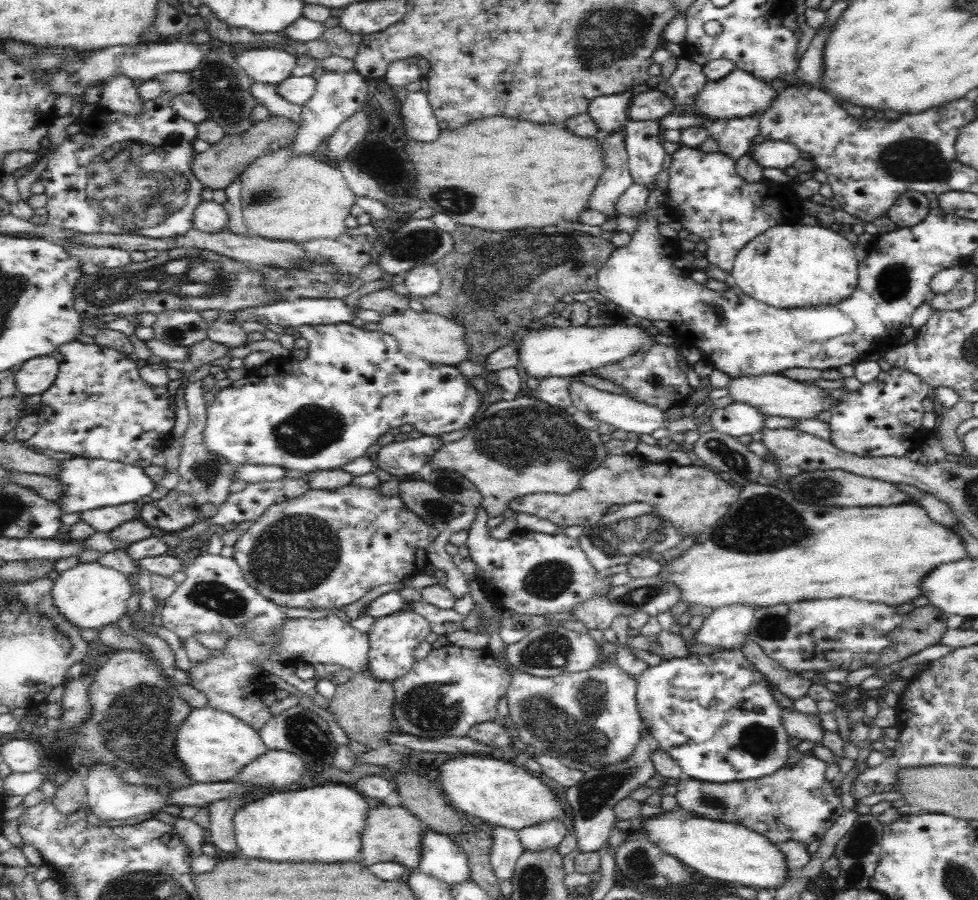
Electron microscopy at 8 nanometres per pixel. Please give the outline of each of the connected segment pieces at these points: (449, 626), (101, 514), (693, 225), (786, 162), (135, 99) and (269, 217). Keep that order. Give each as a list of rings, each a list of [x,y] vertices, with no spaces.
[[[422,599],[419,601],[403,600],[404,606],[410,606],[408,610],[416,611],[418,615],[425,617],[430,625],[433,637],[439,635],[449,635],[456,630],[462,630],[462,621],[464,616],[454,612],[454,609],[440,610],[434,605],[424,602]]]
[[[134,503],[106,506],[82,512],[80,514],[80,522],[88,524],[95,533],[108,534],[120,524],[134,520],[135,514],[136,506]]]
[[[679,143],[675,152],[668,156],[665,168],[670,175],[668,186],[664,195],[667,196],[665,206],[672,208],[672,214],[676,221],[683,224],[683,228],[692,234],[700,236],[708,250],[706,257],[709,264],[715,264],[726,272],[733,269],[736,257],[742,248],[754,237],[766,232],[778,224],[795,224],[799,221],[798,201],[792,186],[785,183],[777,183],[769,180],[748,182],[737,176],[735,163],[721,153],[706,153],[699,147],[692,148]]]
[[[764,140],[763,142],[751,145],[748,150],[749,156],[762,169],[775,168],[786,169],[800,158],[798,147],[782,141]]]
[[[124,75],[110,78],[102,90],[100,106],[108,111],[125,114],[139,114],[143,107],[140,101],[139,90],[134,88],[133,82]]]
[[[288,147],[258,158],[245,169],[241,175],[241,183],[240,204],[243,221],[252,236],[294,242],[296,245],[319,238],[338,238],[347,229],[344,226],[344,218],[348,216],[350,206],[356,202],[356,196],[339,169],[316,155],[297,157],[297,154],[290,153]]]

